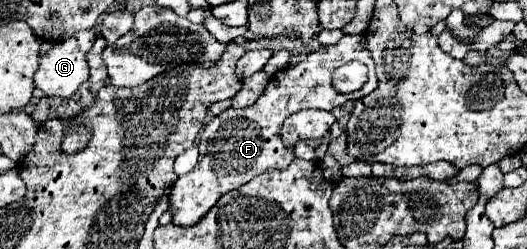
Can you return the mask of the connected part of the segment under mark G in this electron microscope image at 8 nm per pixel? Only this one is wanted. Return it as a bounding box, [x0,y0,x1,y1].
[35,30,97,98]

